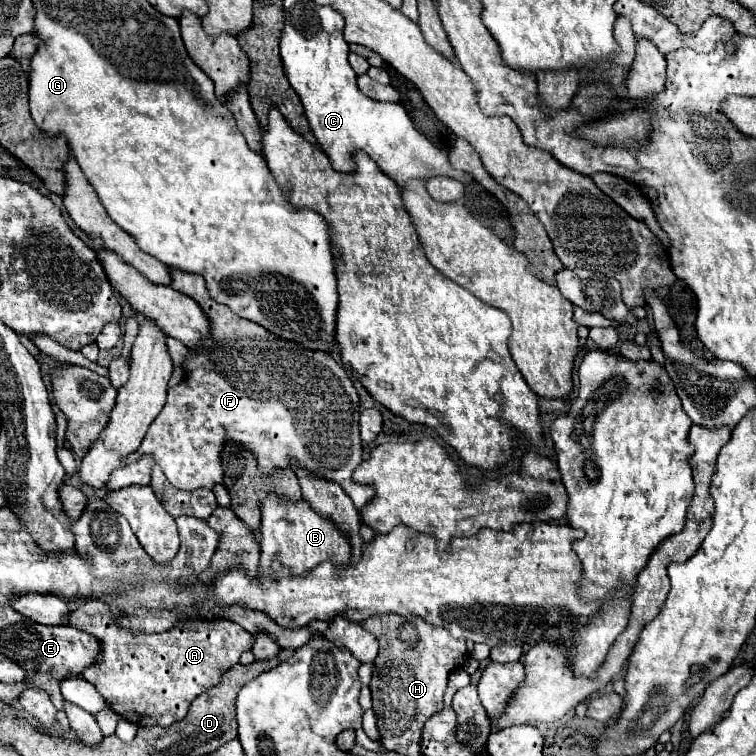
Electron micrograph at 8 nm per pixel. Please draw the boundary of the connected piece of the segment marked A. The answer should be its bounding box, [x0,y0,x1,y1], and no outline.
[69,601,255,727]

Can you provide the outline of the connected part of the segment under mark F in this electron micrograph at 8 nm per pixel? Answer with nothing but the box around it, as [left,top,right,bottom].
[121,269,375,511]

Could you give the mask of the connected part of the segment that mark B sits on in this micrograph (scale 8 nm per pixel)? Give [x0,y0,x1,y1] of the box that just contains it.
[261,493,351,575]

